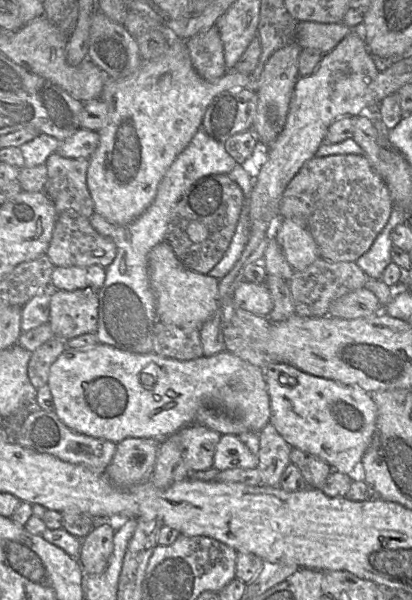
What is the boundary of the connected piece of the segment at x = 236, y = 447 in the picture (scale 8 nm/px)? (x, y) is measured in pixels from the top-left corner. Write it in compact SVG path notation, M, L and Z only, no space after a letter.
M224 434L217 444L213 467L219 471L243 468L255 469L259 463L258 456L233 434Z

